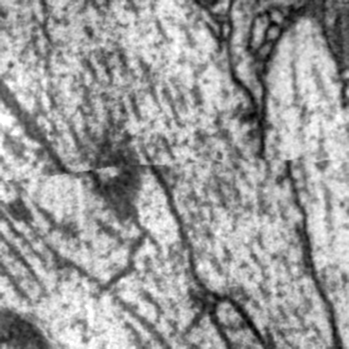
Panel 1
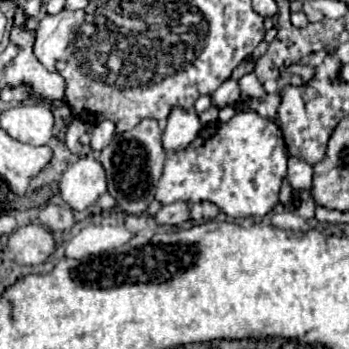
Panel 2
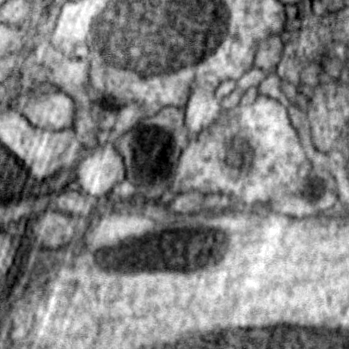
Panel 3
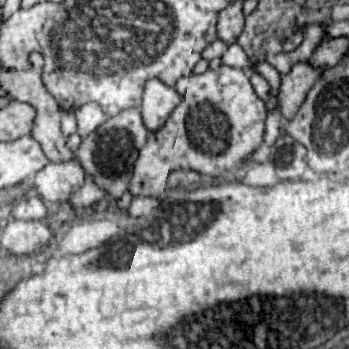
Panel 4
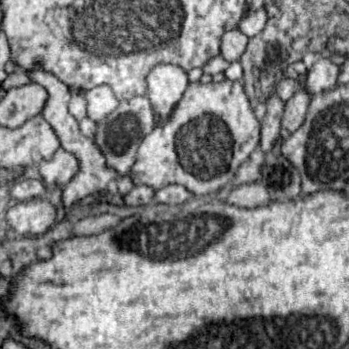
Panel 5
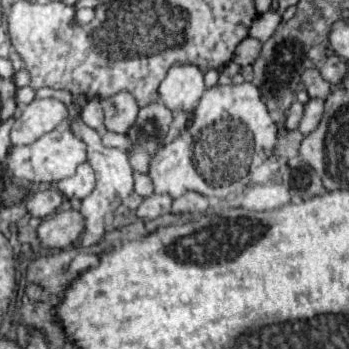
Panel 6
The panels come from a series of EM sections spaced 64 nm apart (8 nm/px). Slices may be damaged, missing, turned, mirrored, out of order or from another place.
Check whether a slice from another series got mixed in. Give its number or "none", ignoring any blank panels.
1

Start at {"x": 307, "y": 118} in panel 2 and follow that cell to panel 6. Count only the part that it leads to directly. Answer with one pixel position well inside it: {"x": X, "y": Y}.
{"x": 314, "y": 108}

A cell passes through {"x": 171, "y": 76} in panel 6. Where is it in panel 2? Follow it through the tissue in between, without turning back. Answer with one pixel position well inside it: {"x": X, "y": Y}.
{"x": 183, "y": 125}

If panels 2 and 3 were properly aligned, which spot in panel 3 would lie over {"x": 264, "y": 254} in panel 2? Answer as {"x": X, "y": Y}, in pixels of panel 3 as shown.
{"x": 281, "y": 244}

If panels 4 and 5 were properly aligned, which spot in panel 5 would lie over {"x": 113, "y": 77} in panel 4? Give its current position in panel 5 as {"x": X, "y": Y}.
{"x": 123, "y": 63}

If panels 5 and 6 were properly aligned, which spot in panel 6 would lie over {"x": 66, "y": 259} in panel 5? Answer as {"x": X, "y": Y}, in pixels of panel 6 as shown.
{"x": 90, "y": 270}

